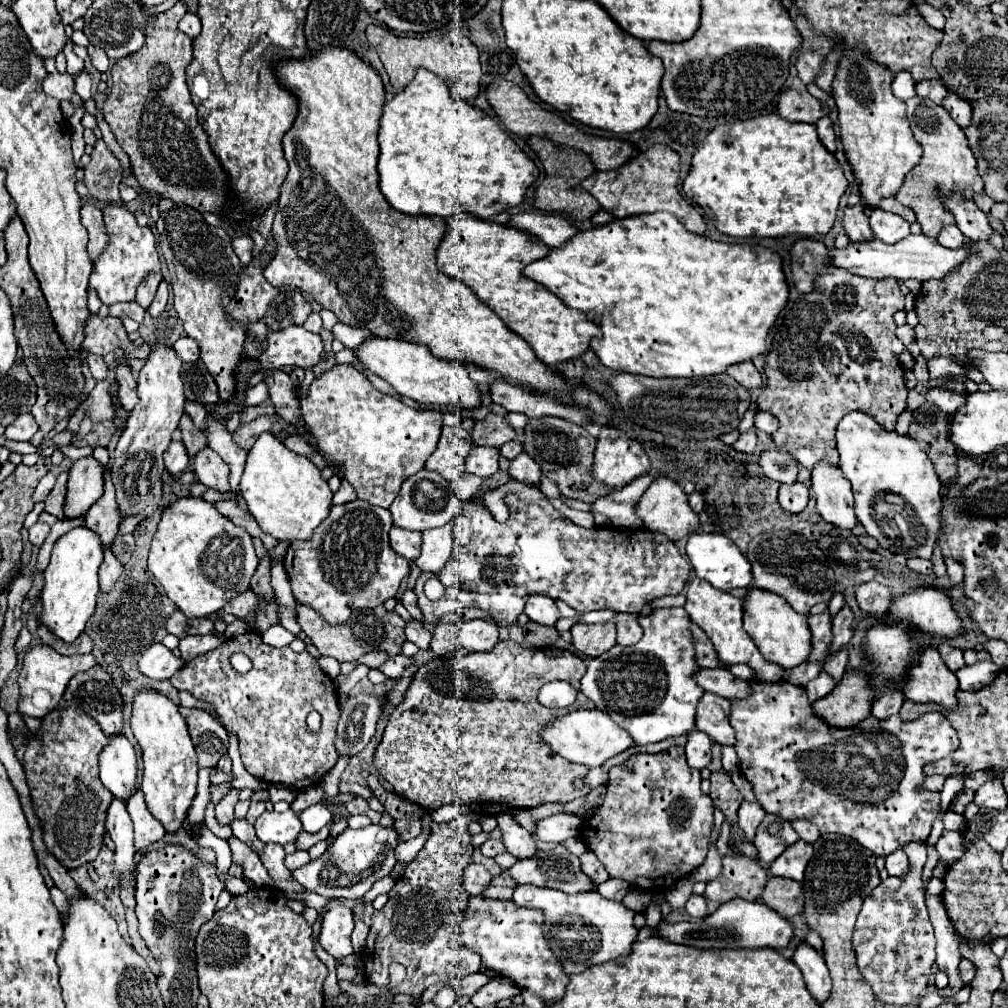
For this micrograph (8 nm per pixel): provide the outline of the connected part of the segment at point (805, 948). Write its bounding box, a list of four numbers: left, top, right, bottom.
[793,943,831,1003]

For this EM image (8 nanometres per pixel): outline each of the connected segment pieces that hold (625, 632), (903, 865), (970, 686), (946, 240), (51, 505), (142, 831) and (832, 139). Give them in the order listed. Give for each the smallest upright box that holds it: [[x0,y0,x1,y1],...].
[[617,619,643,645],[887,851,909,875],[955,661,999,691],[939,225,965,249],[45,471,67,519],[127,789,165,851],[817,117,837,153]]

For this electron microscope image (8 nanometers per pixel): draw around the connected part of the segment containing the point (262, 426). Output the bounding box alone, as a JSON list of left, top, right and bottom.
[233,415,277,451]

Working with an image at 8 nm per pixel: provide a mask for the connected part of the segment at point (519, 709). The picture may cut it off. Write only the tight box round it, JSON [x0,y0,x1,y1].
[373,641,587,811]

